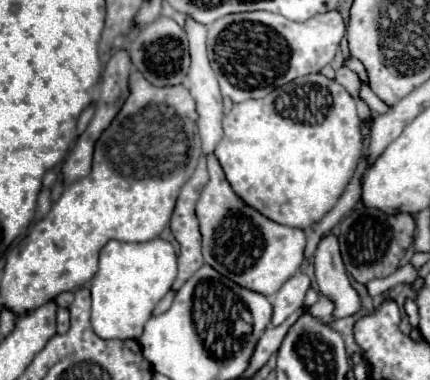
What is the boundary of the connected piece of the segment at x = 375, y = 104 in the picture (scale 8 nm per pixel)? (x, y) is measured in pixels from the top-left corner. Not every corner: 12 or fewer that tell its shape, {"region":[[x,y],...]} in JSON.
{"region":[[360,86],[360,98],[370,110],[384,114],[388,106],[368,88]]}

